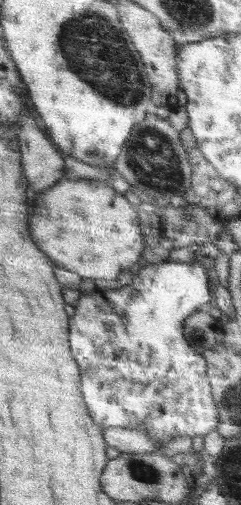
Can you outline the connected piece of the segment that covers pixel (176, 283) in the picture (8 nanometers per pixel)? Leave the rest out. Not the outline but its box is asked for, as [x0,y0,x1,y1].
[70,260,221,443]

